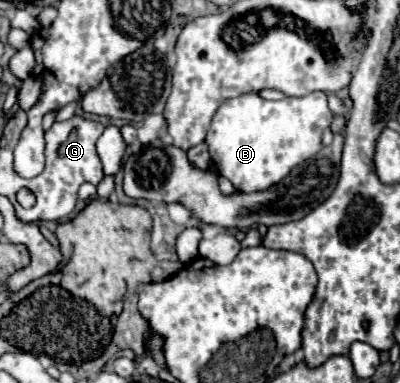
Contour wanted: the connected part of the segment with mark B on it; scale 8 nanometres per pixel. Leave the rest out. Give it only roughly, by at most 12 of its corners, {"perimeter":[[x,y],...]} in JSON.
{"perimeter":[[324,91],[220,105],[206,135],[236,191],[268,189],[322,149]]}

